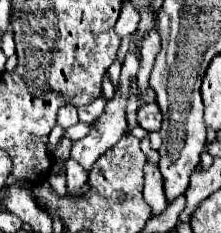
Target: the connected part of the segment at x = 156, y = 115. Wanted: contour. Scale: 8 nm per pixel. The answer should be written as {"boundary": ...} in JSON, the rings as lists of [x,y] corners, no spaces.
{"boundary":[[[156,102],[144,104],[144,106],[138,110],[138,124],[140,124],[144,130],[148,130],[148,132],[160,130],[160,122],[162,122],[162,112],[158,110],[158,104],[156,104]]]}

